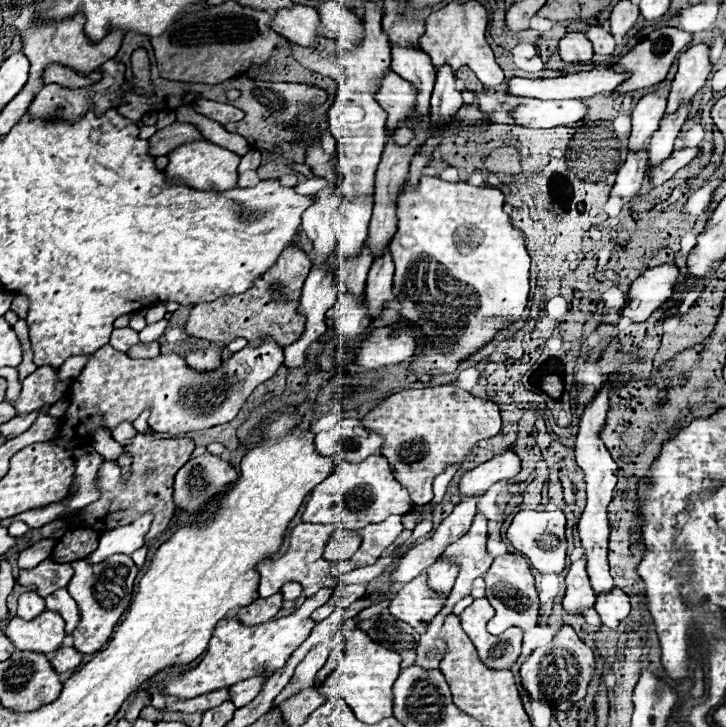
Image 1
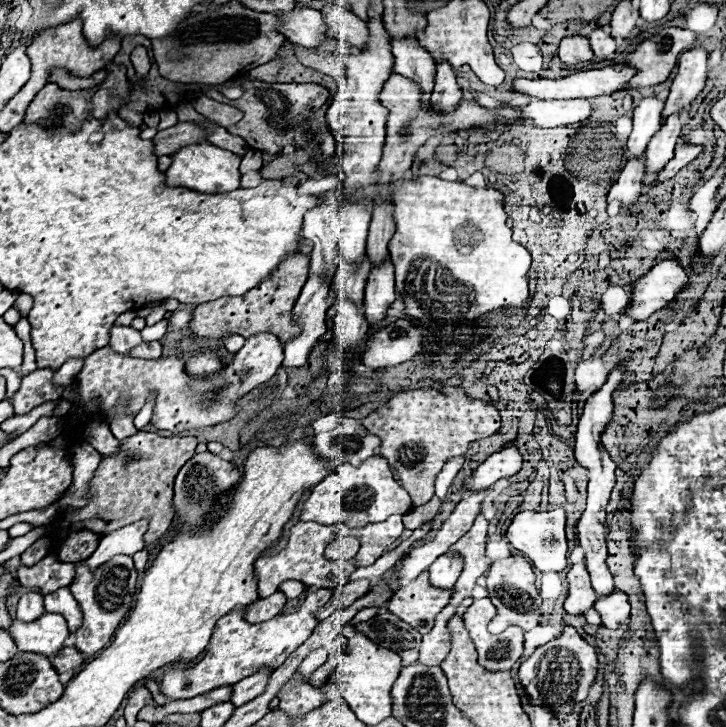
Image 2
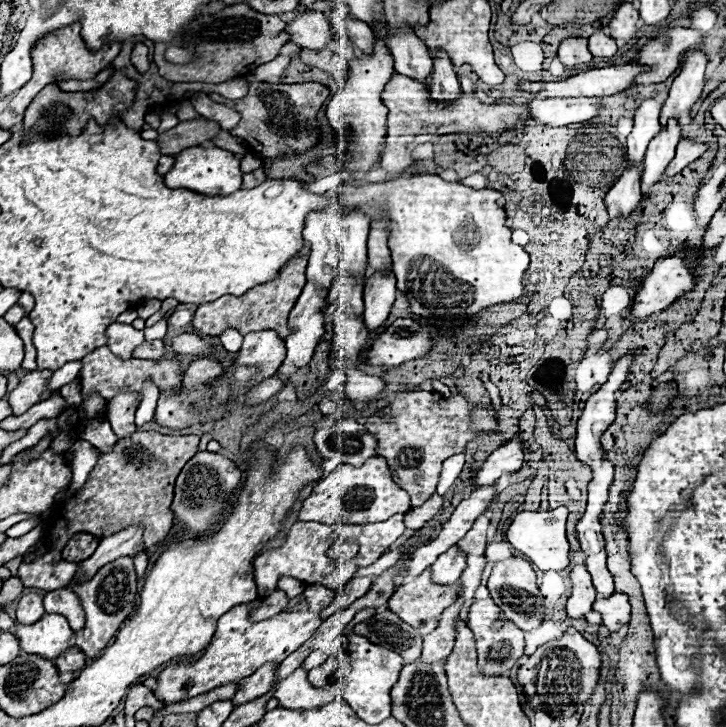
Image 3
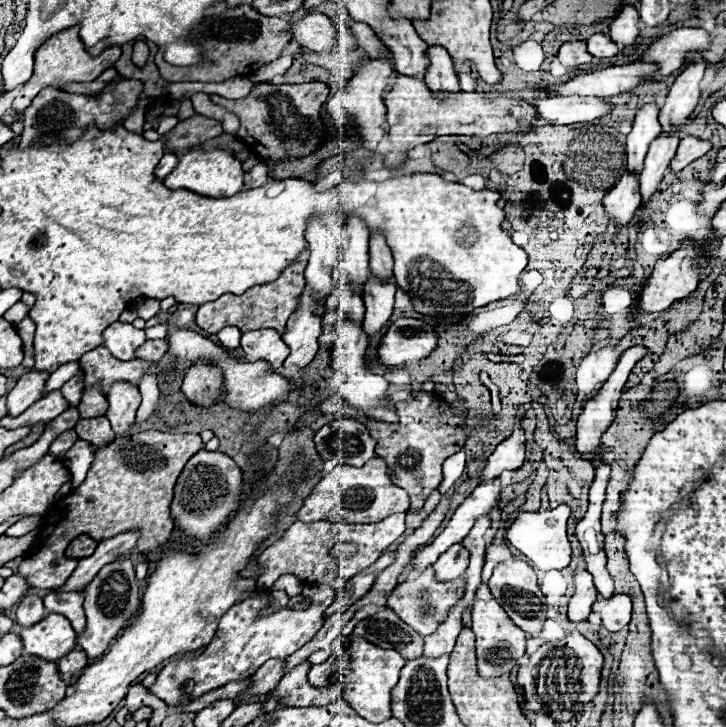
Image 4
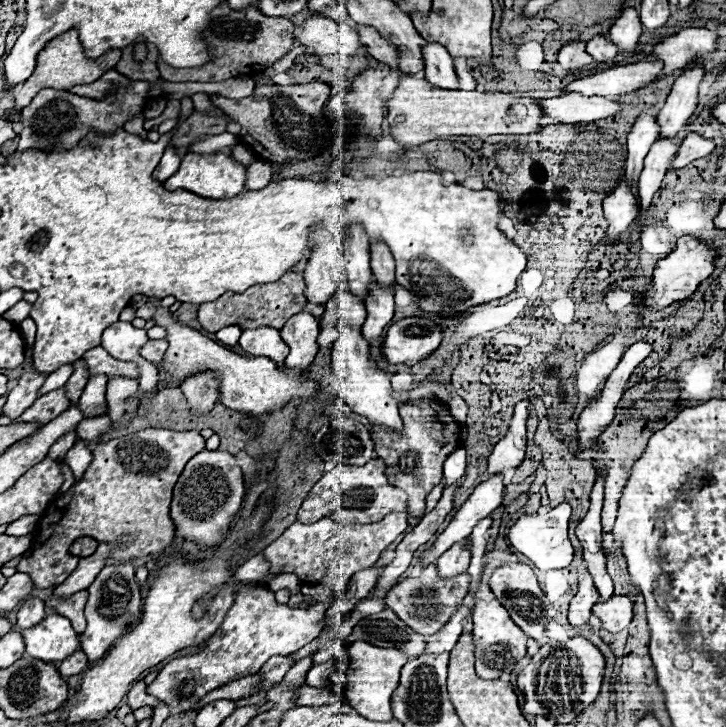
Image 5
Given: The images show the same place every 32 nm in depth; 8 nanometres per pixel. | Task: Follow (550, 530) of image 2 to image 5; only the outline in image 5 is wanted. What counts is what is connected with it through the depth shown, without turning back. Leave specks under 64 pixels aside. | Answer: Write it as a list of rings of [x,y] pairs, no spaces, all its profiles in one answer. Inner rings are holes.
[[[562,502],[560,506],[552,508],[548,514],[522,514],[516,524],[510,528],[510,544],[522,552],[538,570],[560,570],[566,568],[574,558],[574,548],[568,540],[568,520],[572,514],[572,506],[568,502]]]

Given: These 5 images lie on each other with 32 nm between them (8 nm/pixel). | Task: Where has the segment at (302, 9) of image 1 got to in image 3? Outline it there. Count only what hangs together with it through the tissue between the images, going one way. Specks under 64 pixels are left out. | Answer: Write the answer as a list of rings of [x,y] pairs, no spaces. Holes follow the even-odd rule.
[[[306,10],[304,14],[288,22],[286,30],[292,36],[292,42],[308,50],[322,50],[334,38],[326,16],[322,12],[312,12],[312,10]]]

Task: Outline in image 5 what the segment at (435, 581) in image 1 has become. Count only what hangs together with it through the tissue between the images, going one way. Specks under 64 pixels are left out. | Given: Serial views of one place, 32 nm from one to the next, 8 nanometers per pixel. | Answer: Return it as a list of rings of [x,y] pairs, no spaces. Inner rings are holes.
[[[468,538],[464,542],[456,542],[436,562],[438,574],[442,578],[452,578],[452,576],[462,574],[464,570],[468,570],[468,564],[470,564],[470,540]]]

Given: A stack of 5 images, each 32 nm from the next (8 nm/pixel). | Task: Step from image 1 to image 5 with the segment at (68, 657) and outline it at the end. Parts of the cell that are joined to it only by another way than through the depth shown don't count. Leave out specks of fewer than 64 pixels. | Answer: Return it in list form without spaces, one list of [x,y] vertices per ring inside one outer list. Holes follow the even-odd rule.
[[[82,650],[70,654],[70,658],[66,658],[64,662],[60,662],[60,666],[58,666],[58,670],[60,670],[60,674],[64,678],[82,674],[86,668],[88,668],[88,658],[86,658],[86,654],[82,654]]]

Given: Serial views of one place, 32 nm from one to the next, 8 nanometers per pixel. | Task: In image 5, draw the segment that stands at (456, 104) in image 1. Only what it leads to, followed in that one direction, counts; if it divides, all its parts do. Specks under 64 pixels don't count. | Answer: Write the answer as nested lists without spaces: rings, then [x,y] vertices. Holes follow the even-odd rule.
[[[426,42],[422,46],[422,56],[424,60],[428,60],[428,68],[426,68],[428,82],[432,82],[434,86],[442,86],[446,90],[458,88],[458,80],[456,80],[454,66],[452,66],[452,56],[442,44]]]

